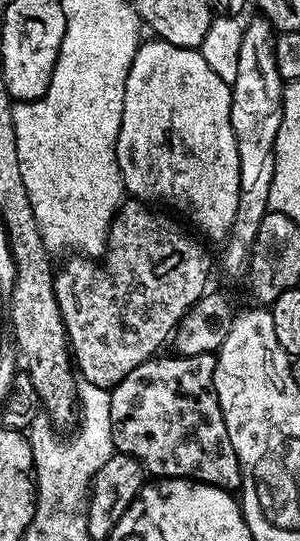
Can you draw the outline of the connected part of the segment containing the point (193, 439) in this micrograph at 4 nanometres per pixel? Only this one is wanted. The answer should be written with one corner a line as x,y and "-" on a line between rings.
202,352
196,356
170,355
165,357
164,360
152,358
145,361
141,366
134,368
120,384
110,389
112,401
110,403
109,417
116,453
123,453
139,460
144,473
151,475
152,472
152,477
155,478
182,478
185,480
197,480
200,484
212,484
218,488
226,488
228,490
238,489
243,483
243,471
237,462
237,454
233,450
233,442
229,442
229,430
225,430
225,418
215,393
215,356
209,352

